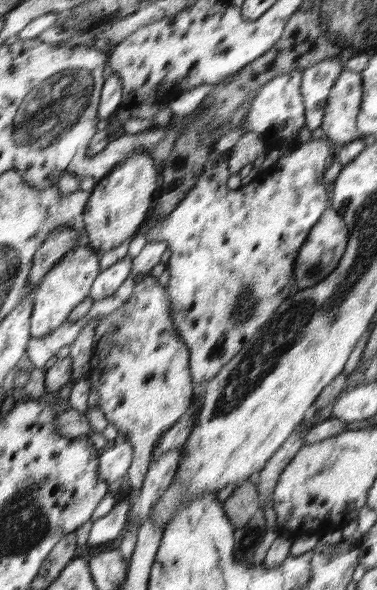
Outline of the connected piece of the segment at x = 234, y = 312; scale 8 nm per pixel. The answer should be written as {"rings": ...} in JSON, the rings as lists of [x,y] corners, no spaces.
{"rings":[[[324,137],[311,139],[311,142],[301,143],[296,149],[282,155],[248,185],[228,189],[230,153],[212,153],[187,196],[171,215],[162,218],[145,233],[148,242],[166,240],[171,250],[166,263],[170,272],[166,291],[169,292],[176,328],[190,350],[192,382],[195,386],[215,378],[288,298],[289,289],[296,284],[293,267],[298,252],[313,225],[327,211],[327,188],[323,184],[323,174],[329,154],[331,146]]]}

